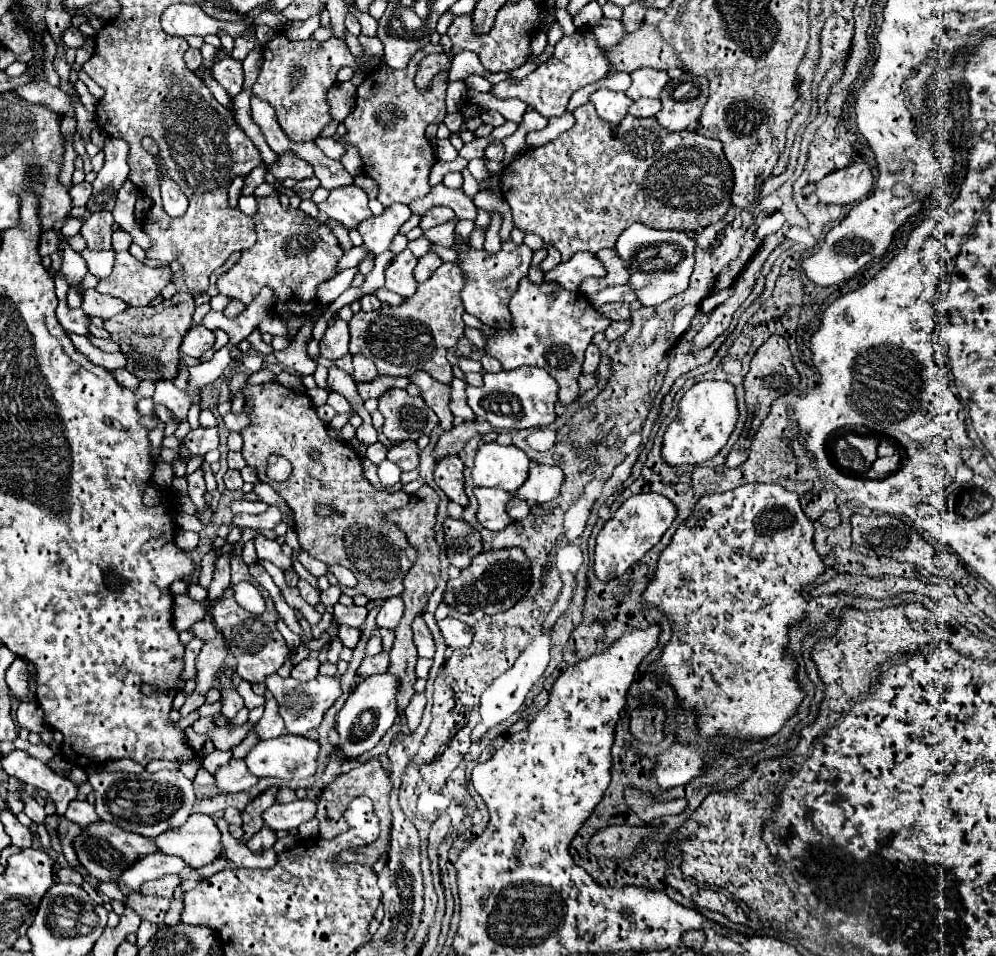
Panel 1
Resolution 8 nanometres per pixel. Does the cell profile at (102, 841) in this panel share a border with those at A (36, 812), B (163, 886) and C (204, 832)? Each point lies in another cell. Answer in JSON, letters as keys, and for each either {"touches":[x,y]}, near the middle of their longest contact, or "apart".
{"A":"apart","B":"apart","C":{"touches":[155,845]}}

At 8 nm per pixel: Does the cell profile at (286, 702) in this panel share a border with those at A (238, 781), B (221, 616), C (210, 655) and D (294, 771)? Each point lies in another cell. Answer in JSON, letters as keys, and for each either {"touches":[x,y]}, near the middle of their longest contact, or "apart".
{"A":"apart","B":{"touches":[269,675]},"C":"apart","D":{"touches":[294,734]}}

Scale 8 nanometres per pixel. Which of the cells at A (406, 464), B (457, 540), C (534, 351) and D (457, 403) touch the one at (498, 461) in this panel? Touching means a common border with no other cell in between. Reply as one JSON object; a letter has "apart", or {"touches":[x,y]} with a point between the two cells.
{"A":"apart","B":"apart","C":"apart","D":"apart"}

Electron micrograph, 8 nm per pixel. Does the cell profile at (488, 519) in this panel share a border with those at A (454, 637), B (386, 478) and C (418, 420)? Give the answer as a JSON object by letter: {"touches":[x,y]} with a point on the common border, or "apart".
{"A":"apart","B":"apart","C":"apart"}

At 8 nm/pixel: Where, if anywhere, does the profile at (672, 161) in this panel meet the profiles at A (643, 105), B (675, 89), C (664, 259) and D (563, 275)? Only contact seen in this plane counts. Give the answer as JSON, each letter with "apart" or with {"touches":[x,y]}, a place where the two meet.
{"A":{"touches":[640,117]},"B":{"touches":[667,129]},"C":{"touches":[648,227]},"D":{"touches":[579,251]}}

